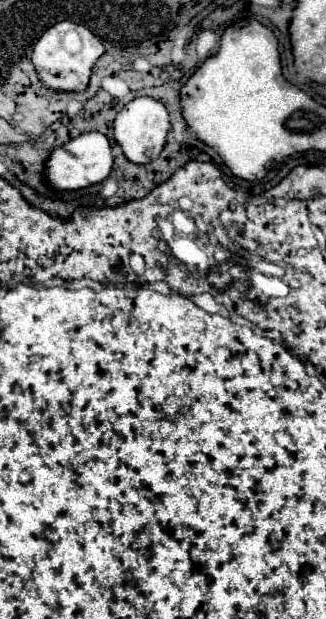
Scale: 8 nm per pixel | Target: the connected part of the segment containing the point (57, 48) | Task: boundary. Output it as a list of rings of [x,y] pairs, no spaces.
[[[61,21],[43,33],[43,37],[37,41],[33,49],[31,61],[45,87],[61,91],[61,93],[71,93],[71,91],[87,89],[91,79],[91,69],[103,53],[105,49],[101,41],[87,27],[73,21]]]

